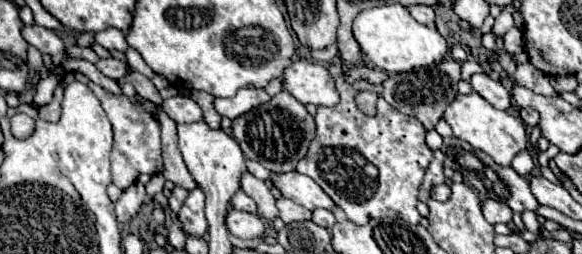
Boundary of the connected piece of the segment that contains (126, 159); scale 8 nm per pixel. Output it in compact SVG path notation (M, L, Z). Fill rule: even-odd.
M65 73L61 83L57 85L55 89L55 95L53 95L53 101L39 107L39 117L45 119L45 121L59 121L61 117L61 101L63 101L63 89L73 81L81 81L85 83L93 93L95 97L101 101L111 125L113 125L113 151L111 151L111 175L113 175L113 183L125 191L127 187L131 187L139 175L147 173L147 175L155 175L155 173L161 173L163 171L163 159L161 159L161 125L157 121L157 117L153 113L149 113L135 97L125 97L125 95L113 95L109 91L105 91L103 87L95 85L93 81L89 81L85 75L81 73Z

